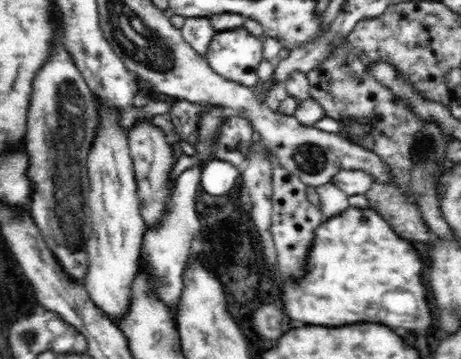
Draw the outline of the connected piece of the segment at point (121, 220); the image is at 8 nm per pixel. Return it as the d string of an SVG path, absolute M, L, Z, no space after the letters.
M99 97L93 100L100 116L100 125L86 160L90 186L91 235L86 249L88 271L82 285L86 286L91 301L98 306L99 311L117 323L116 317L128 309L131 283L138 273L147 229L141 217L127 130L121 126L122 111L107 107Z

